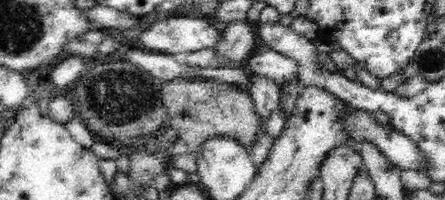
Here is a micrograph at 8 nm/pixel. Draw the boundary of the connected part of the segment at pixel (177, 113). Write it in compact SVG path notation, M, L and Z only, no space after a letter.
M189 76L187 79L164 83L160 99L168 111L166 121L180 132L184 151L188 153L201 150L203 143L215 137L233 138L250 151L262 126L248 91L242 91L229 83L200 81L197 76Z

